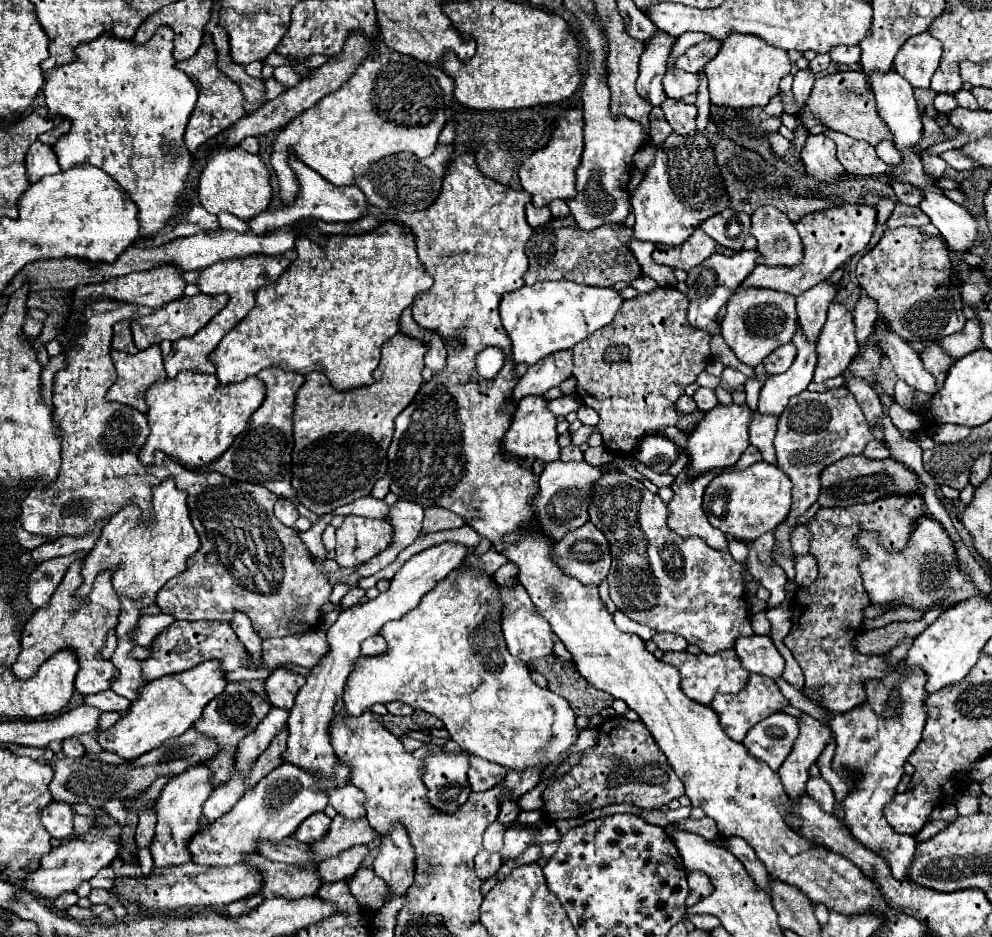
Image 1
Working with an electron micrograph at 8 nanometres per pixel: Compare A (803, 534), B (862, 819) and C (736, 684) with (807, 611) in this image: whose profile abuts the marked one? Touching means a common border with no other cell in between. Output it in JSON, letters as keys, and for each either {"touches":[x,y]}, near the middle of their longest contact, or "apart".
{"A":{"touches":[810,537]},"B":{"touches":[865,689]},"C":"apart"}

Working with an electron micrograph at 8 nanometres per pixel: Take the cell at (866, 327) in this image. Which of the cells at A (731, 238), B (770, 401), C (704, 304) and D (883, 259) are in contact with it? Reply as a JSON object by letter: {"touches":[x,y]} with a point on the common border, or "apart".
{"A":"apart","B":"apart","C":"apart","D":{"touches":[876,304]}}

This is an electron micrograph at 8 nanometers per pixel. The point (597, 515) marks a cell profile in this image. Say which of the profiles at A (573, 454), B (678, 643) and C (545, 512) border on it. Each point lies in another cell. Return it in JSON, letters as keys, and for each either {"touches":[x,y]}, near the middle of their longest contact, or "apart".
{"A":"apart","B":{"touches":[676,634]},"C":{"touches":[591,495]}}

